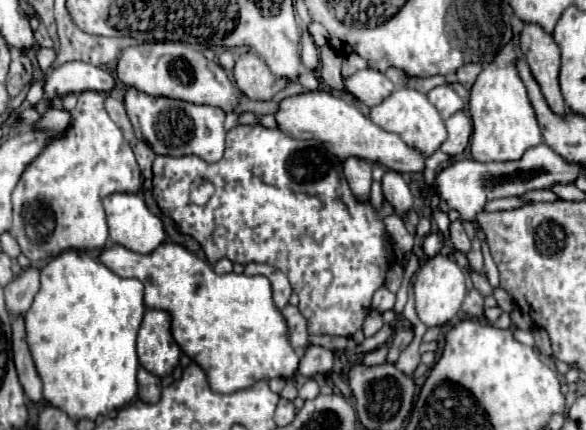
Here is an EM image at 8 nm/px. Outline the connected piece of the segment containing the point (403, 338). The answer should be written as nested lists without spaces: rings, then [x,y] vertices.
[[[399,329],[399,331],[395,333],[391,345],[389,345],[389,355],[387,355],[385,361],[387,361],[387,363],[397,363],[401,351],[411,343],[411,339],[413,339],[413,329]]]

